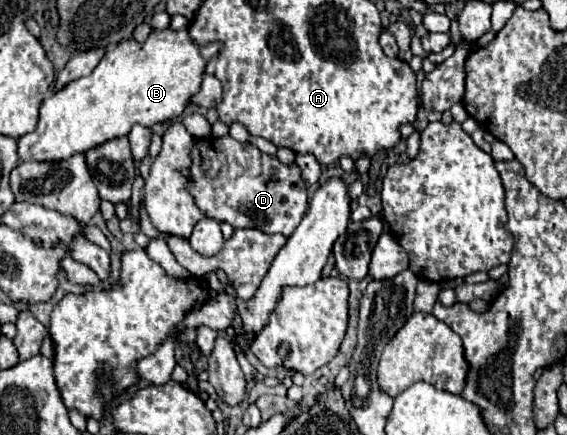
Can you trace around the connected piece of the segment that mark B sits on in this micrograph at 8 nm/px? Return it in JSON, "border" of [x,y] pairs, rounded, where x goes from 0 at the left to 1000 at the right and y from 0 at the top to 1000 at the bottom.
{"border":[[[298,64],[284,74],[266,74],[263,87],[252,101],[242,101],[231,92],[213,92],[206,106],[192,110],[185,133],[175,143],[175,152],[139,184],[122,189],[115,202],[86,216],[69,248],[69,285],[55,308],[44,308],[34,317],[34,368],[37,372],[104,372],[118,368],[136,349],[153,349],[168,336],[178,336],[189,322],[224,313],[235,285],[249,285],[266,294],[277,280],[298,280],[312,267],[319,267],[323,248],[333,239],[333,225],[351,207],[354,175],[362,161],[362,147],[376,124],[383,124],[386,101],[369,106],[344,106],[333,92],[330,69],[305,74]]]}

